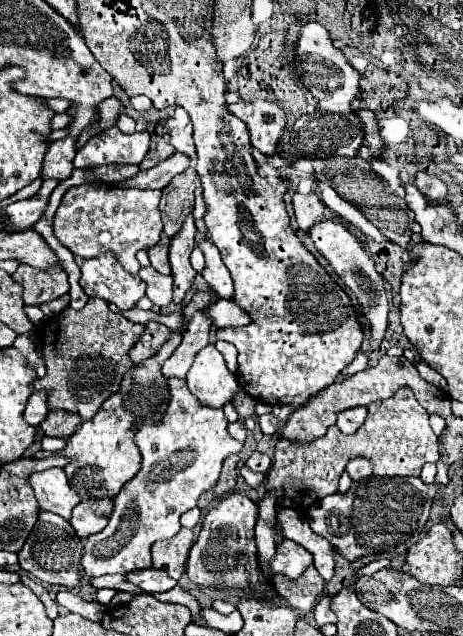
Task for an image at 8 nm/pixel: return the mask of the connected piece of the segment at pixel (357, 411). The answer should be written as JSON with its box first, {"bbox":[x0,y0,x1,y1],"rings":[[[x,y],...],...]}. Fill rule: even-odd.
{"bbox":[337,406,367,434],"rings":[[[361,406],[351,408],[347,412],[339,412],[337,414],[337,428],[343,434],[353,434],[365,422],[365,416],[367,416],[367,410]]]}

